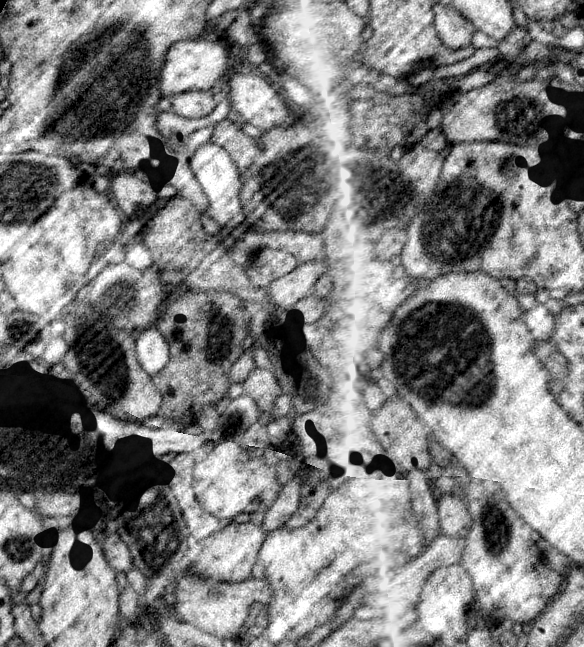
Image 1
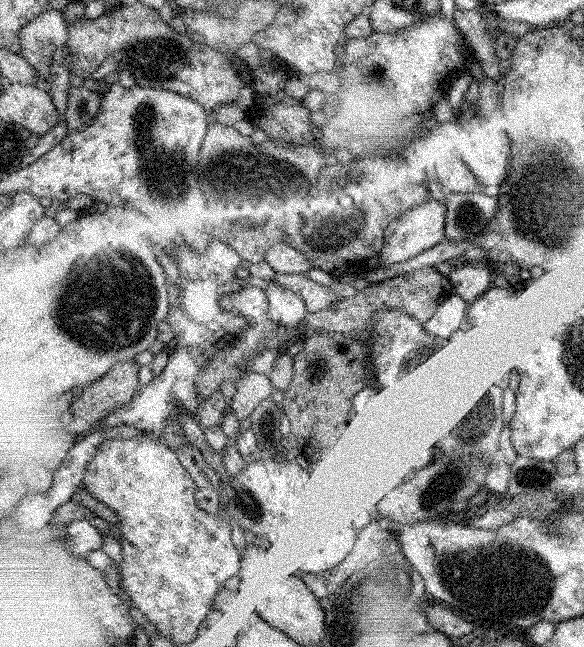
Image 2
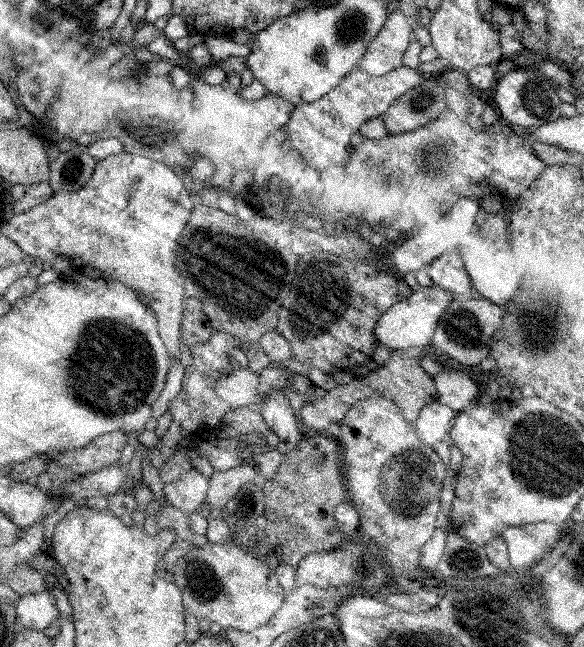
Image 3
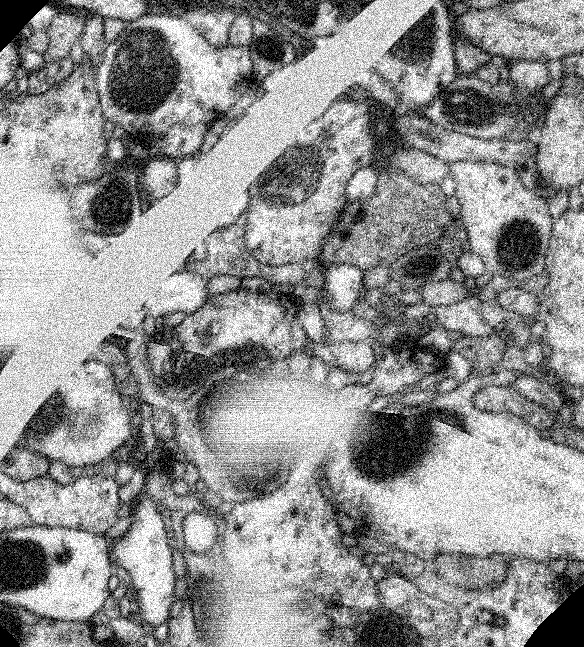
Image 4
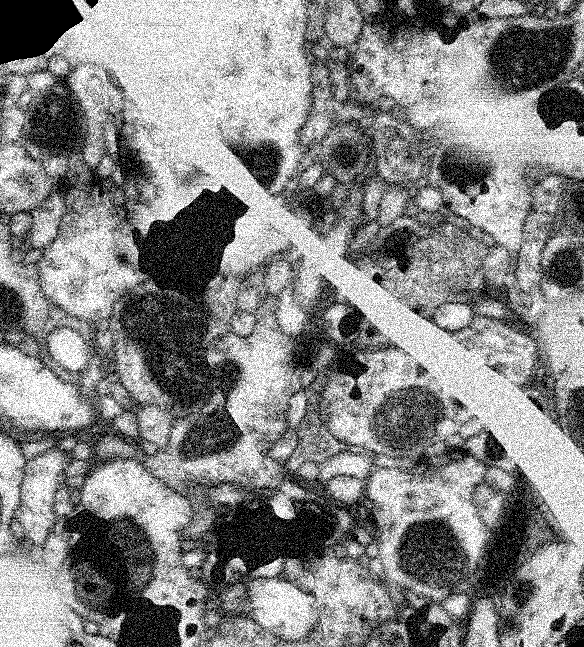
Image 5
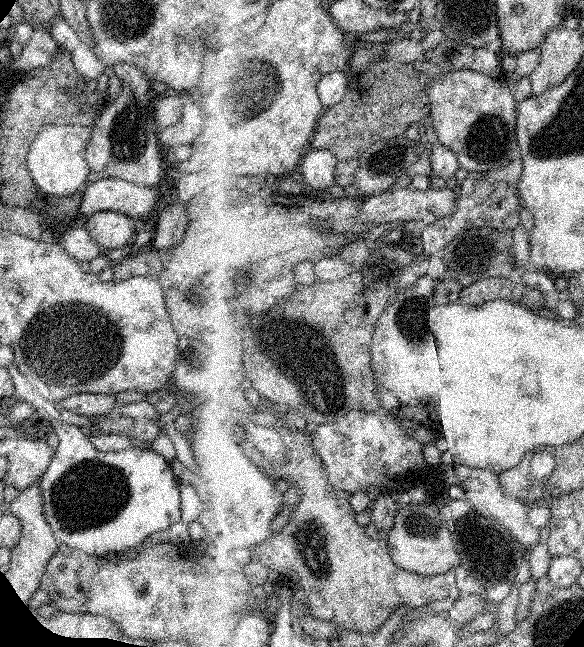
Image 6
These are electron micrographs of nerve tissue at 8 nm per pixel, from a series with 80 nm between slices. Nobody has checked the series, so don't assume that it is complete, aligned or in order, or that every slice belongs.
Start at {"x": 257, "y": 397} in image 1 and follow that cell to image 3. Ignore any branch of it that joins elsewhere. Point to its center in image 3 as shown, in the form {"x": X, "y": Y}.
{"x": 222, "y": 486}

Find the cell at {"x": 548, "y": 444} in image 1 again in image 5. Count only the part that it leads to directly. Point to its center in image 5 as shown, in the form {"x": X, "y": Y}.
{"x": 229, "y": 101}

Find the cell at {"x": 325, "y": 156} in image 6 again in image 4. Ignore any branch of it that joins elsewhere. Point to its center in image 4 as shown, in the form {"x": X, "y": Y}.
{"x": 343, "y": 285}

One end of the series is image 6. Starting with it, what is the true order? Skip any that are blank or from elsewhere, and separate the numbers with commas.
6, 5, 4, 3, 2, 1

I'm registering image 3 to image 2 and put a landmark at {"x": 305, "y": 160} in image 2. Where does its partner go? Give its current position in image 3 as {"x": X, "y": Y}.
{"x": 284, "y": 245}

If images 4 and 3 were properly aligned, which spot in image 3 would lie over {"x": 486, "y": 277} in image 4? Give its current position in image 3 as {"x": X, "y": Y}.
{"x": 199, "y": 534}

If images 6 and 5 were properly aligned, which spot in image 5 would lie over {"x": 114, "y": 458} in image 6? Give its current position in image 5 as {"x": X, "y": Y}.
{"x": 8, "y": 503}

